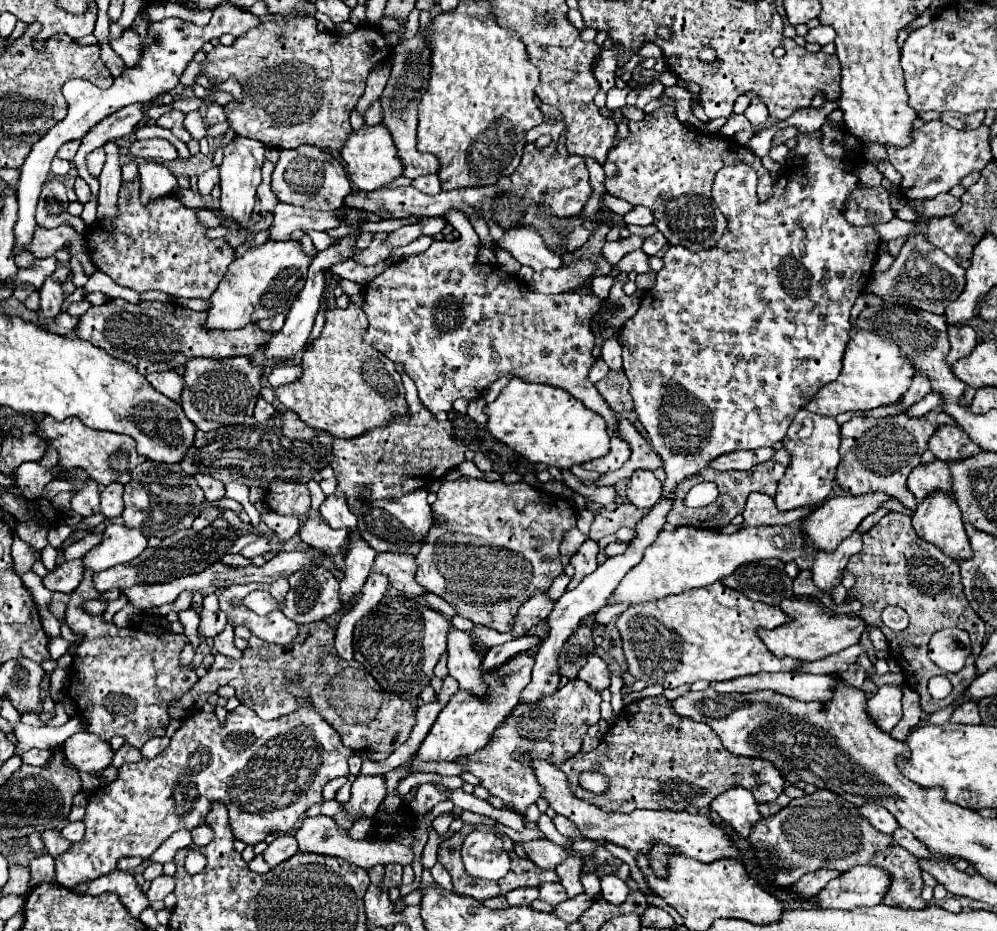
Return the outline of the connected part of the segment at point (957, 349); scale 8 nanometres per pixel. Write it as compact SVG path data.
M950 326L948 328L950 334L950 344L952 350L946 356L946 362L954 366L956 360L960 360L962 356L968 356L974 350L976 344L976 332L970 326Z

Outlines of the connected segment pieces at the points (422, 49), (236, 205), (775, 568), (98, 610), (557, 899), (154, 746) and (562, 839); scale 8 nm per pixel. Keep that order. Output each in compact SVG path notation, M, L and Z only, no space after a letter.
M418 32L418 38L408 38L406 42L400 42L398 46L394 46L392 52L394 52L390 54L392 74L388 78L380 102L384 108L384 124L388 126L394 144L398 148L398 156L404 164L402 176L412 180L416 176L438 172L438 160L432 154L422 154L416 150L416 124L418 124L416 110L424 94L424 84L428 84L430 80L430 48L426 48L426 40L422 40L422 34Z
M236 136L232 142L224 146L224 160L220 164L220 188L222 188L220 214L236 220L242 226L248 224L248 218L252 214L254 200L256 200L256 188L262 182L260 170L264 164L264 152L266 152L266 146L262 142L250 140L244 136Z
M762 560L740 566L732 576L722 580L724 586L734 588L754 602L780 606L782 600L792 598L792 580L778 560Z
M88 600L88 602L82 604L82 608L84 608L86 612L90 612L92 616L100 616L100 614L104 614L104 610L108 608L108 602L102 602L102 600Z
M544 882L540 884L540 900L550 902L550 904L560 904L564 900L568 900L566 890L562 888L562 884L554 884L554 882Z
M162 736L162 738L150 738L150 740L144 744L144 748L142 748L144 758L154 758L154 756L158 756L158 754L168 746L168 742L170 742L170 738L166 738L166 736Z
M543 813L538 822L536 822L536 826L538 826L540 832L542 832L548 840L552 840L554 844L558 844L558 846L572 846L572 840L566 838L566 836L562 836L562 834L556 830L552 819L548 818L545 813Z

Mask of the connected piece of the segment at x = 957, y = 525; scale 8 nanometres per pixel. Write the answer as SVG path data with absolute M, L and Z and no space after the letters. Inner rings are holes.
M936 492L922 500L916 514L912 516L912 524L922 540L938 546L956 562L968 560L972 556L972 548L964 532L962 512L952 496Z

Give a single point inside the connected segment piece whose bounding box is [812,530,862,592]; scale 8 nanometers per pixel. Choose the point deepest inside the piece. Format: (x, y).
(827, 566)

